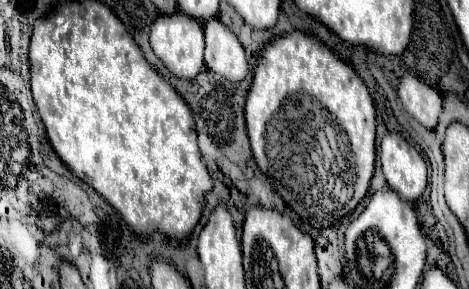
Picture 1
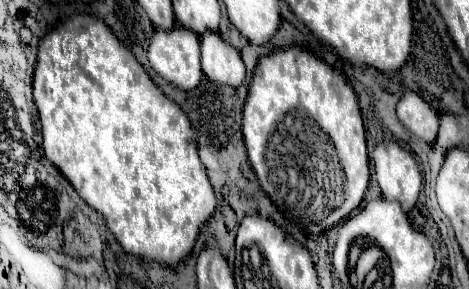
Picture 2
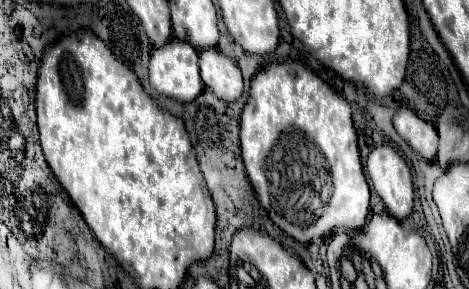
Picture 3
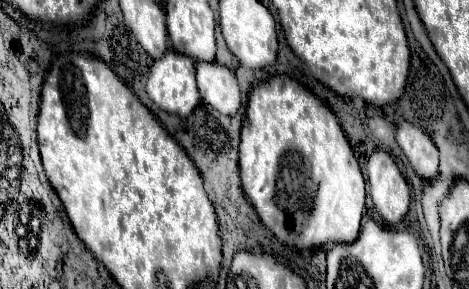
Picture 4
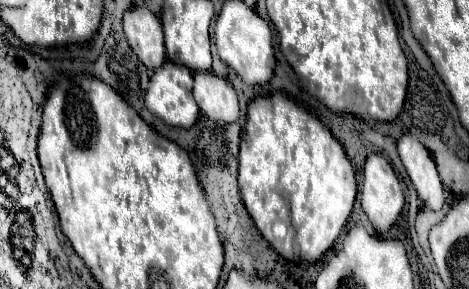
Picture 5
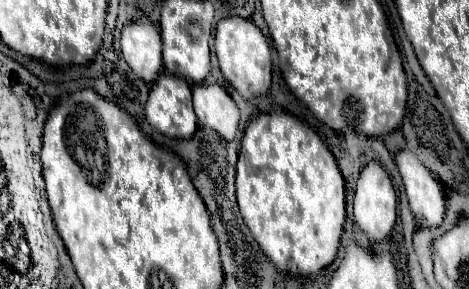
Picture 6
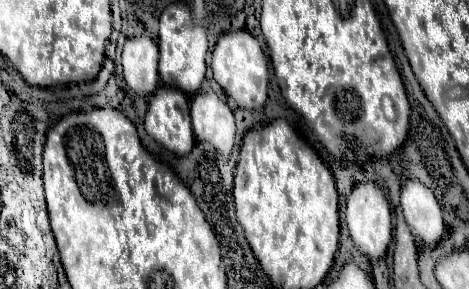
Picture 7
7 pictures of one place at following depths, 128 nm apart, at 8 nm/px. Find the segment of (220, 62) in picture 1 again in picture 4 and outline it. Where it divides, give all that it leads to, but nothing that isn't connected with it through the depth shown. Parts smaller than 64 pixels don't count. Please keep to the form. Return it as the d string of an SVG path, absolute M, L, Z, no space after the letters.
M218 62L214 64L196 64L196 82L198 82L198 92L202 100L218 110L224 116L234 116L240 108L240 88L236 82L236 74L220 66Z

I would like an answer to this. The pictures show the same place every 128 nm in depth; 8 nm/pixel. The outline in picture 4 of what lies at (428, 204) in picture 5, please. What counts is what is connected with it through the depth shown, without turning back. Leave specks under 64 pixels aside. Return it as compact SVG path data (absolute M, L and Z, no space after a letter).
M402 122L396 128L396 142L420 178L438 178L438 148L426 132L410 122Z

